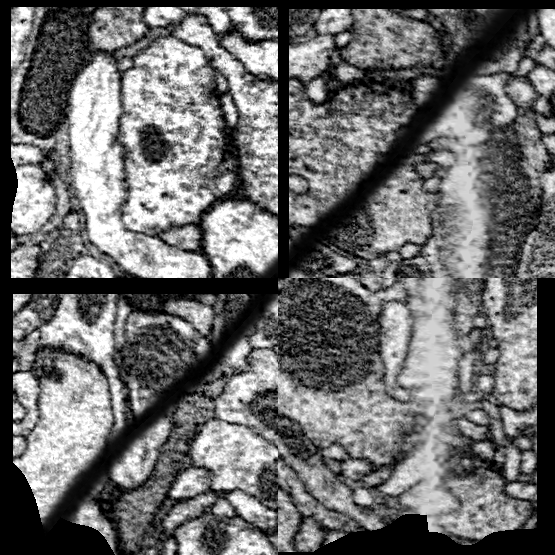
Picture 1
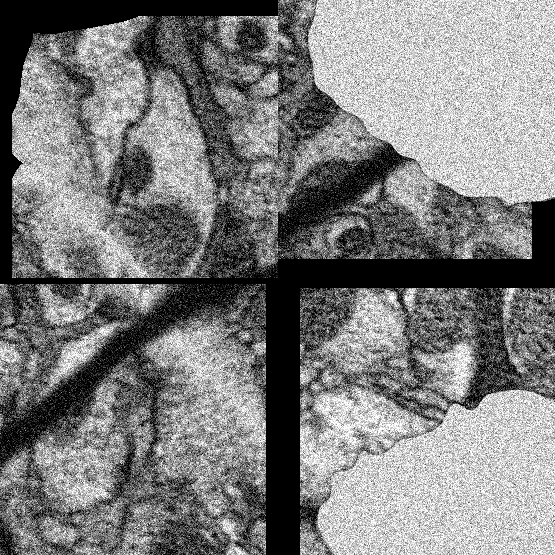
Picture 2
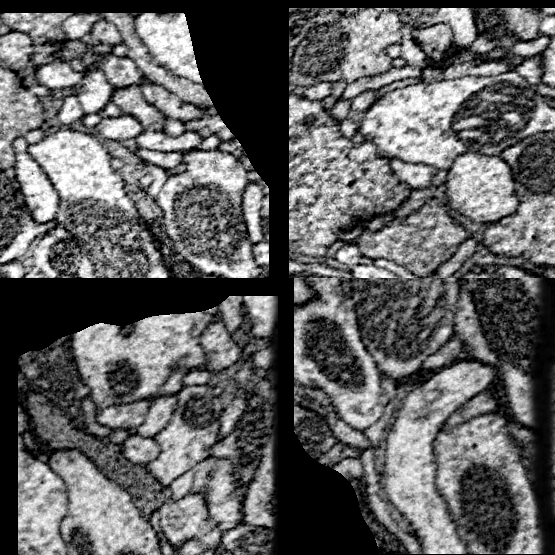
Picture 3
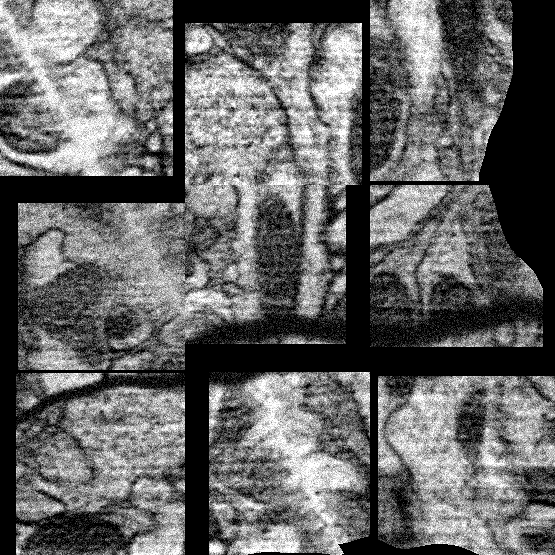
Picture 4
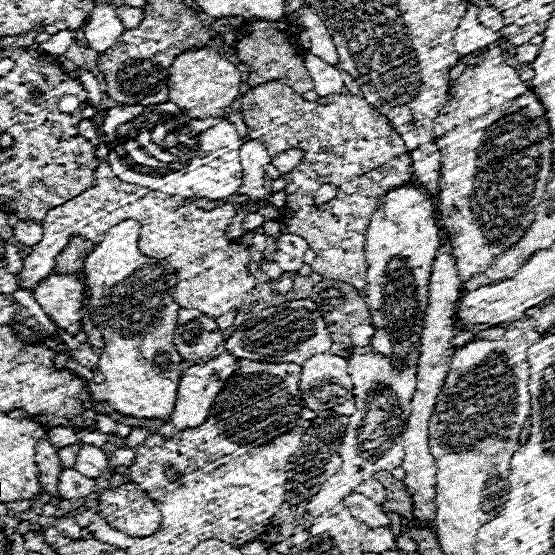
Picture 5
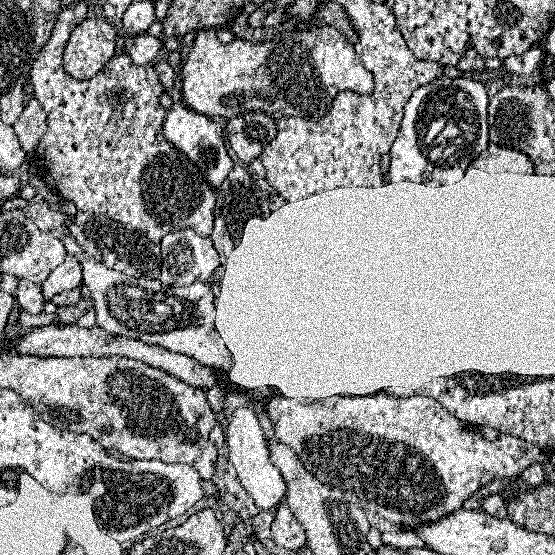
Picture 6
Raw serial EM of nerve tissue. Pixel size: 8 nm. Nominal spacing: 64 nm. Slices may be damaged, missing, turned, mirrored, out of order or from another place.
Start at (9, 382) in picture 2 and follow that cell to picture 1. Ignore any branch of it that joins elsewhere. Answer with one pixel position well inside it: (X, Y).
(22, 201)

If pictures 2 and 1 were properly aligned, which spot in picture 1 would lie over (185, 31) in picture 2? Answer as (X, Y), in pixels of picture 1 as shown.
(147, 532)

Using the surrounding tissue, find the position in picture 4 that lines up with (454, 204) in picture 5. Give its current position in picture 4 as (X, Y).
(333, 165)

